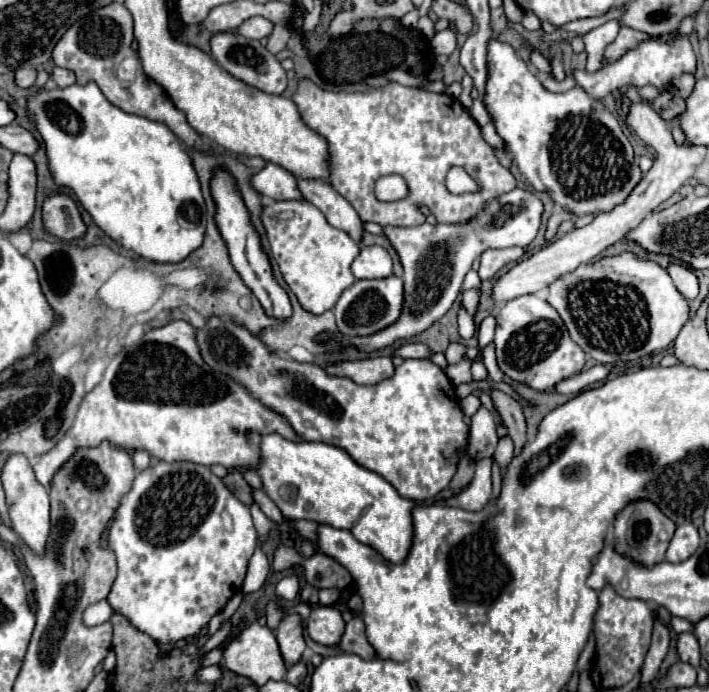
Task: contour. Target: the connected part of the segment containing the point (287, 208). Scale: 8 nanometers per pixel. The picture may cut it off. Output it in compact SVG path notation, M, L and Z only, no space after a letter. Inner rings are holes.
M306 199L272 201L270 205L262 207L260 219L268 235L272 257L302 307L316 315L332 309L342 291L354 283L350 263L360 253L354 239L342 229L332 227L320 209Z

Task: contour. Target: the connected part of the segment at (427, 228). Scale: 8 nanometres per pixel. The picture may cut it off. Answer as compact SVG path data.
M510 191L498 199L486 203L486 207L466 223L422 223L416 227L382 227L384 237L396 249L400 263L404 267L404 315L400 323L380 331L380 335L370 335L368 339L336 335L344 345L356 345L364 351L374 351L392 345L396 339L412 339L418 333L426 331L434 321L438 321L456 301L466 273L472 269L474 259L478 259L486 249L504 249L504 247L526 247L538 233L542 201L528 191Z

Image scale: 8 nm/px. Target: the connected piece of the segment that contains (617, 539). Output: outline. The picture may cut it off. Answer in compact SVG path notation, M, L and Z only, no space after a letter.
M636 499L630 501L614 519L614 543L616 549L646 567L652 567L664 559L664 553L670 545L670 539L676 531L676 523L666 517L660 507L650 499Z

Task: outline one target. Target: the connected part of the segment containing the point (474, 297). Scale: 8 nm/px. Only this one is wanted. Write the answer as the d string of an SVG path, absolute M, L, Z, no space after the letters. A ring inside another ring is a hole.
M474 287L474 289L470 289L470 291L466 291L464 295L462 295L462 301L464 301L464 307L466 307L466 311L474 317L476 313L478 313L478 305L480 305L480 297L482 297L482 291L480 291L480 287Z

